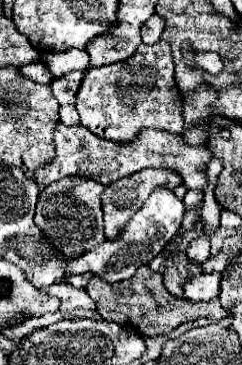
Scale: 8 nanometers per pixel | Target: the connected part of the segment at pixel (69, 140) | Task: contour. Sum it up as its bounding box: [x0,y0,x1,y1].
[35,123,211,191]

